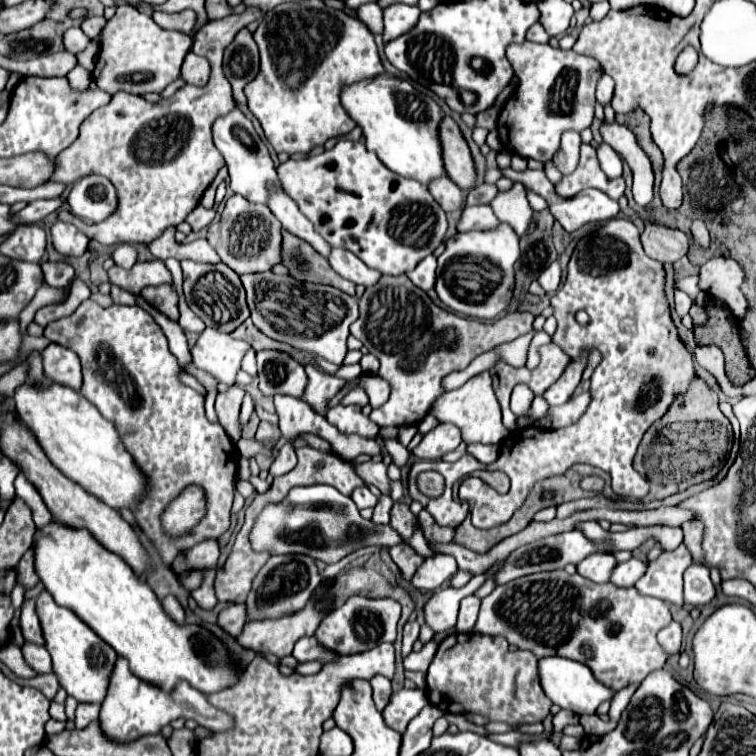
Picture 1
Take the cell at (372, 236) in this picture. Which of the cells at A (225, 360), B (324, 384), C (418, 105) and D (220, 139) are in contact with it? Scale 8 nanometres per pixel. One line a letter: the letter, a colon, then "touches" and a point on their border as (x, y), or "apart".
A: apart
B: apart
C: touches (390, 169)
D: touches (279, 178)

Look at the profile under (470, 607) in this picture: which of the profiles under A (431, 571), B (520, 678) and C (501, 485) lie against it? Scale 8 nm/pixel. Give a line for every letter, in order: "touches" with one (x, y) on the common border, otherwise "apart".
A: apart
B: touches (464, 632)
C: apart

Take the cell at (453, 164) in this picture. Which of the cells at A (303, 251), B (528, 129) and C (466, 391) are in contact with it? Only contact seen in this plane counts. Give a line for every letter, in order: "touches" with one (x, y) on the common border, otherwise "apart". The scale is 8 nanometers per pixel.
A: apart
B: apart
C: apart

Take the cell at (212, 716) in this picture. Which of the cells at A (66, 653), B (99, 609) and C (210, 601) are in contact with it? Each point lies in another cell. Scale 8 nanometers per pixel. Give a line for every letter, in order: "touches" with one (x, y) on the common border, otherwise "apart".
A: touches (109, 680)
B: touches (159, 686)
C: apart

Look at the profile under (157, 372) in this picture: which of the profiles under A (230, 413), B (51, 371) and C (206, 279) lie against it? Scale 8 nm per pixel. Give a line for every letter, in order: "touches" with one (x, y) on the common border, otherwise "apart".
A: touches (226, 433)
B: touches (78, 358)
C: apart

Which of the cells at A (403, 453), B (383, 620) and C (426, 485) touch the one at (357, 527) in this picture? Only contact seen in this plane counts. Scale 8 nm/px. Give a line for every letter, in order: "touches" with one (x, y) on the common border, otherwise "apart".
A: apart
B: apart
C: apart

